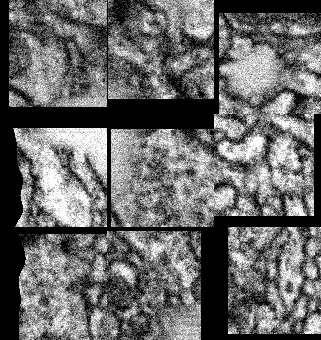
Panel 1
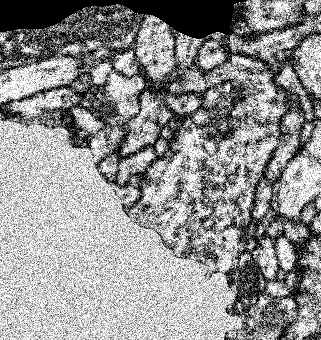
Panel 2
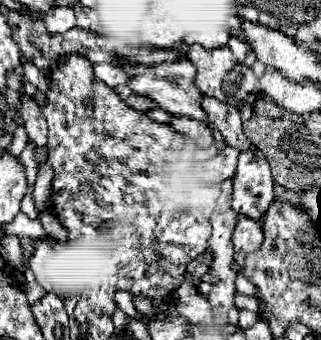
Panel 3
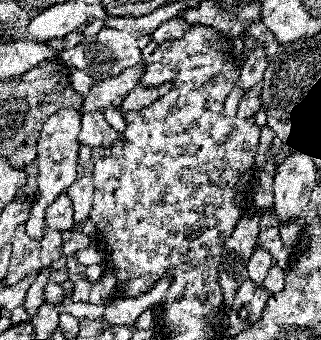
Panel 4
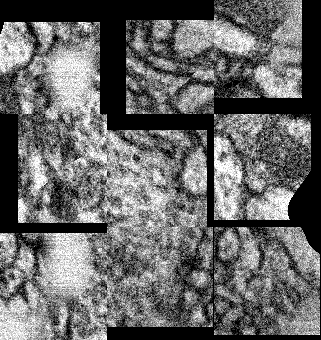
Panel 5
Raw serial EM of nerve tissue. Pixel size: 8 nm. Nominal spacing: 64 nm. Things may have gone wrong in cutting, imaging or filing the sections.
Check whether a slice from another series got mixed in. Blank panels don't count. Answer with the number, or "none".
none

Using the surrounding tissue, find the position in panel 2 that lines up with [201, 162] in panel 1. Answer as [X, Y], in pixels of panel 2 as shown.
[166, 176]

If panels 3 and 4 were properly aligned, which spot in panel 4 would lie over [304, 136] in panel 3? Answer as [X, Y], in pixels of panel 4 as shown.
[1, 100]

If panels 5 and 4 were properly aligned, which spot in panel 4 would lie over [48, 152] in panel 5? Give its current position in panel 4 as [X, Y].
[287, 159]

